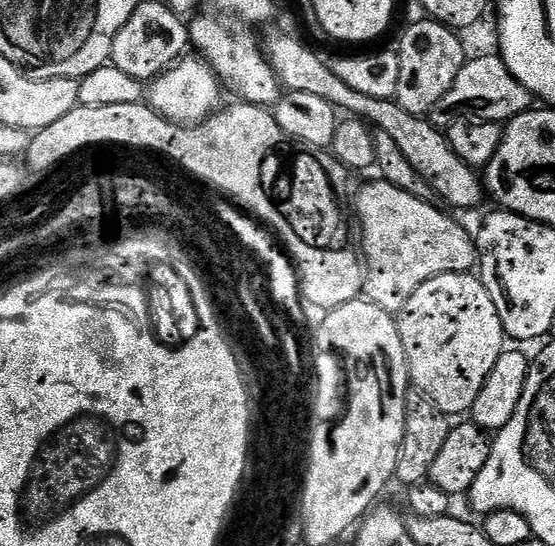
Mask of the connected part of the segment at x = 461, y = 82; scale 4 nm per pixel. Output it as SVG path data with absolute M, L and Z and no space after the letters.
M497 52L486 53L483 57L471 56L460 75L456 75L456 83L448 87L444 99L436 103L428 114L431 125L448 127L457 121L497 121L509 123L522 113L529 113L532 108L532 94L524 83L516 79L502 61Z

